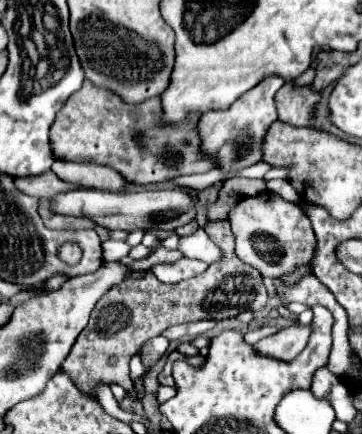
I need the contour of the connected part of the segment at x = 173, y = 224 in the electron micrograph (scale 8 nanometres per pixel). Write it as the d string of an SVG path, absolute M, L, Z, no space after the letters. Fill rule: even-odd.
M182 188L174 190L142 190L136 194L112 194L102 190L70 190L54 196L52 208L58 214L70 216L88 216L96 224L110 228L110 230L174 230L184 226L196 218L196 200L194 196L186 194Z

